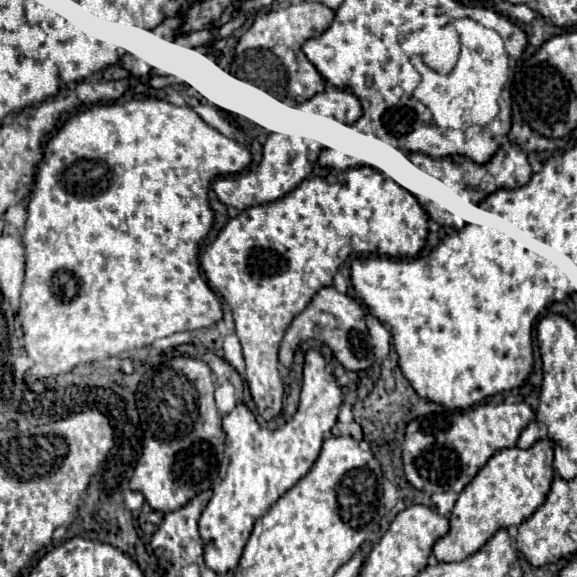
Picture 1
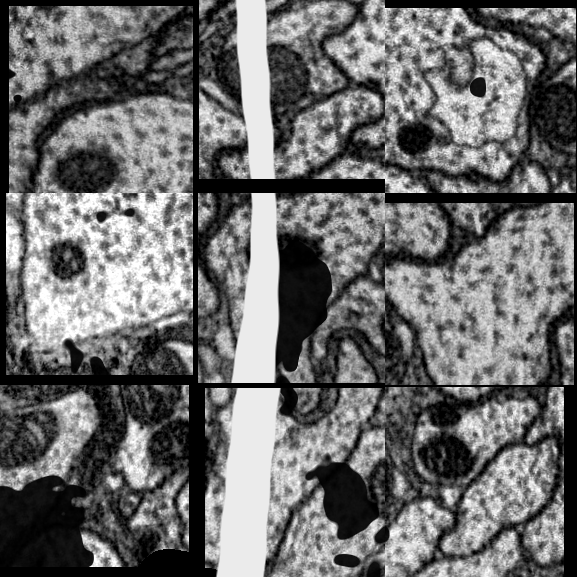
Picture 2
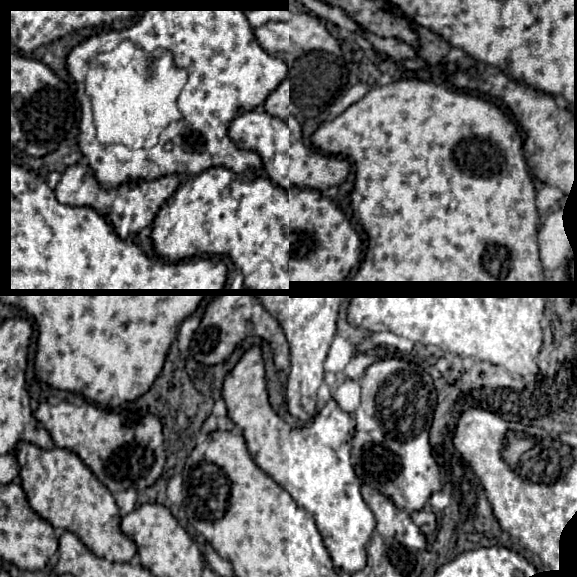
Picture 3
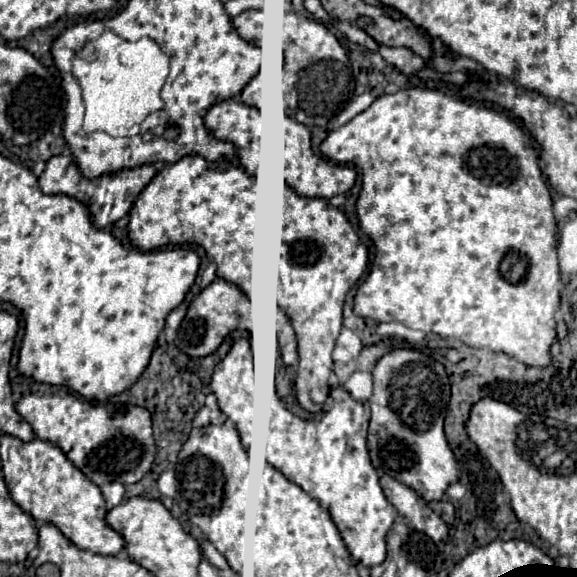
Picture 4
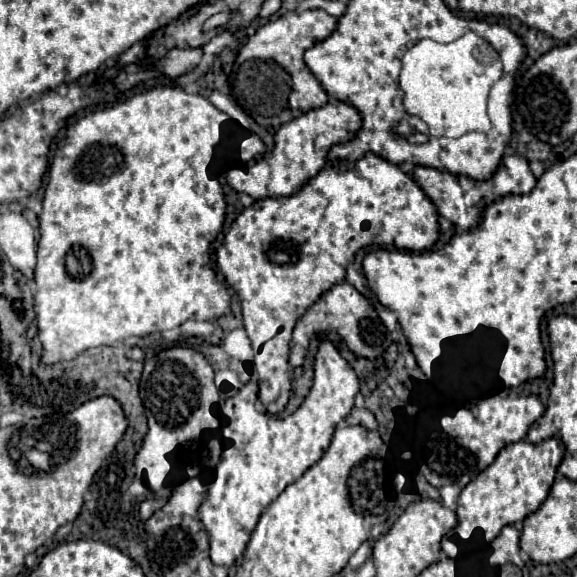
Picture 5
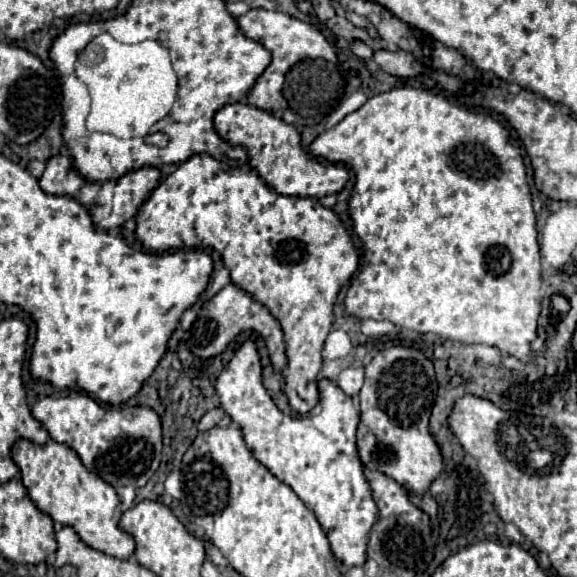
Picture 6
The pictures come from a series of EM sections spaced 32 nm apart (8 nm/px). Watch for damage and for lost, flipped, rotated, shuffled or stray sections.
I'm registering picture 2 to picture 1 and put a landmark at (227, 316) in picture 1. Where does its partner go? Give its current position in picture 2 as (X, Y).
(222, 307)

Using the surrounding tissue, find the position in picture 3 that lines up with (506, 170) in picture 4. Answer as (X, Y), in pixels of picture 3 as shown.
(490, 161)

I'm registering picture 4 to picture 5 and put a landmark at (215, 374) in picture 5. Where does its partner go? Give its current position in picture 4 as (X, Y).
(371, 375)

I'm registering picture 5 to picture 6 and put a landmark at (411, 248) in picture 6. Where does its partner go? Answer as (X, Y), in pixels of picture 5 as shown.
(165, 248)

